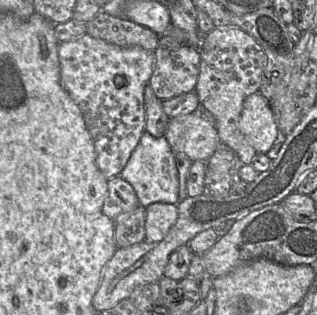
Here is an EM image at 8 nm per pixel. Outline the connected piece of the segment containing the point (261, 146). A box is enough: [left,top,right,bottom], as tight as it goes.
[239,91,279,154]

